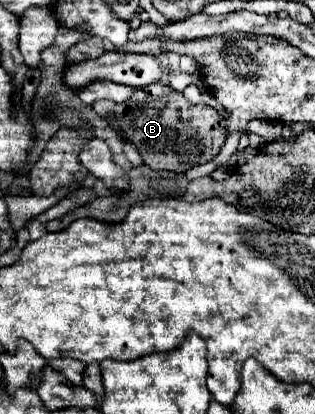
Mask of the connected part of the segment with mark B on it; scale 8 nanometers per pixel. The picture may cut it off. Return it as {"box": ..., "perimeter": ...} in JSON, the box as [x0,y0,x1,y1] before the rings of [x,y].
{"box":[93,82,227,174],"perimeter":[[[163,82],[139,88],[137,96],[125,104],[99,100],[93,108],[105,120],[109,114],[115,114],[117,126],[137,146],[143,162],[147,162],[153,170],[169,170],[179,174],[197,164],[205,164],[219,152],[227,138],[225,126],[215,108],[205,104],[189,104],[181,92],[175,92]]]}

